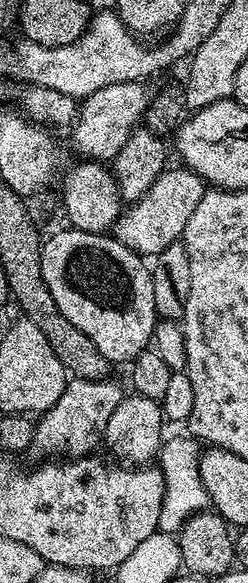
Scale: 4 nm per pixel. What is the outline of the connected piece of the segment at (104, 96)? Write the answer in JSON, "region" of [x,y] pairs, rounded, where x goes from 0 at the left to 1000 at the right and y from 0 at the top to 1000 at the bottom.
{"region":[[[573,141],[492,142],[488,146],[423,146],[423,153],[391,153],[391,160],[355,163],[315,178],[310,196],[282,213],[286,238],[302,252],[335,269],[379,276],[448,276],[464,266],[520,242],[532,225],[548,223],[581,209],[597,178],[609,173],[613,158],[589,156]]]}

